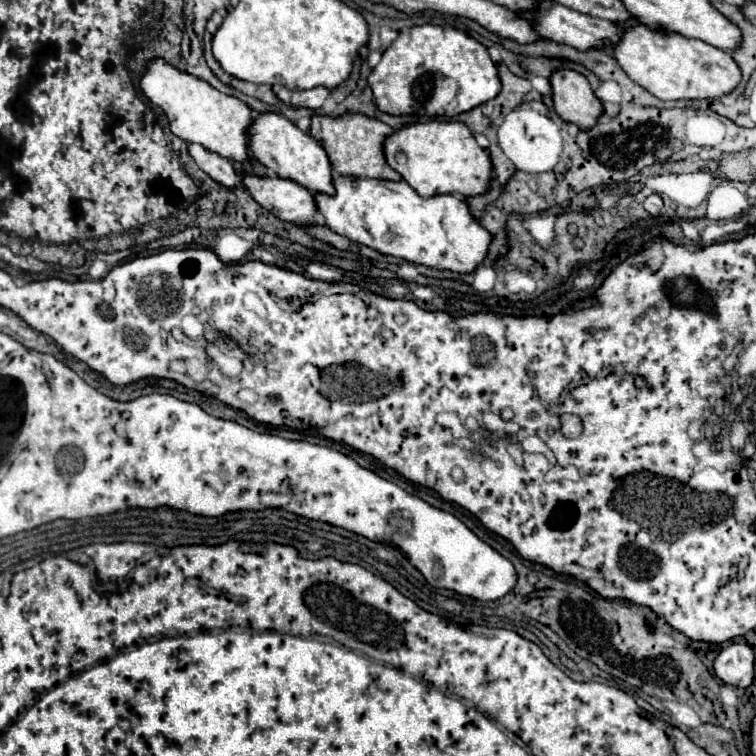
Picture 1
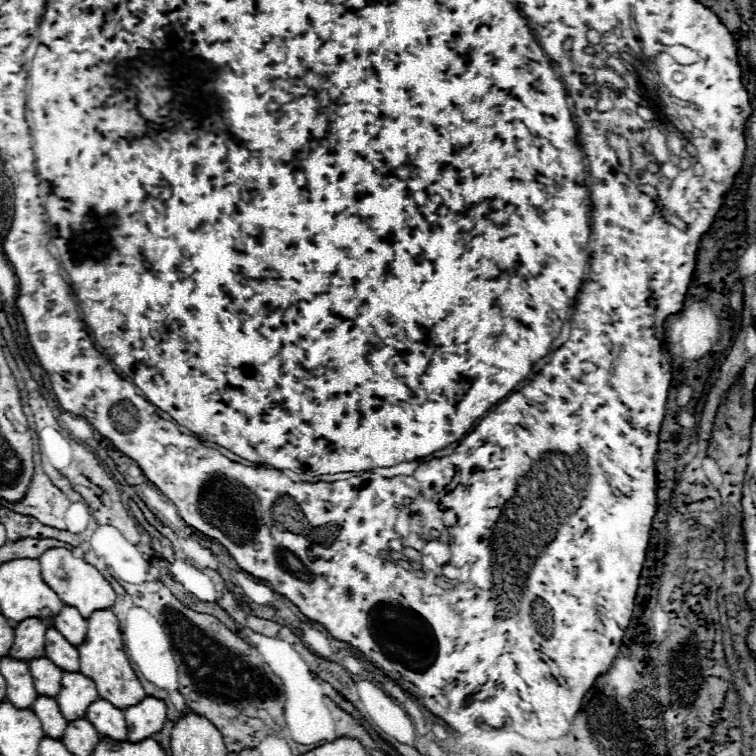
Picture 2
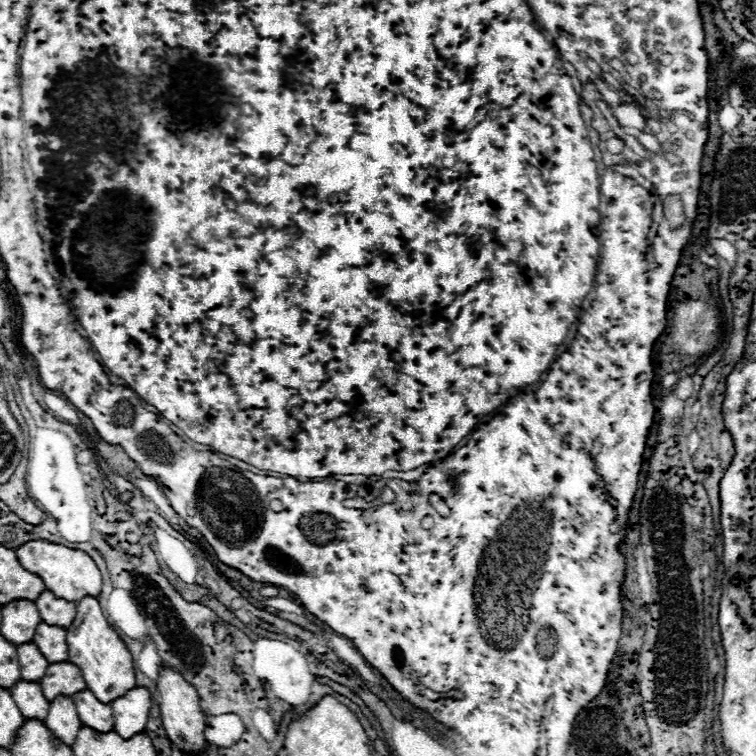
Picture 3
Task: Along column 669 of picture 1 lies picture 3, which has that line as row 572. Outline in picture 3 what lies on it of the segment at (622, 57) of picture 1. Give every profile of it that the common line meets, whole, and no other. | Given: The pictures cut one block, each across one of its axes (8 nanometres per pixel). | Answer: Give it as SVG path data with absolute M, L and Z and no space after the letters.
M30 540L16 550L16 558L20 560L22 568L26 568L32 574L38 574L46 588L50 592L56 592L56 596L64 596L64 600L78 602L84 596L98 596L102 590L102 576L94 560L82 552L82 550L72 550L62 544L54 544L48 540Z

